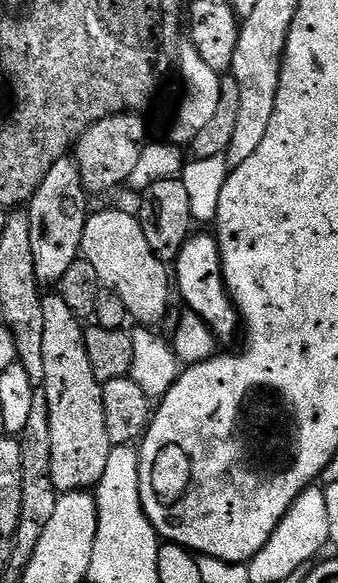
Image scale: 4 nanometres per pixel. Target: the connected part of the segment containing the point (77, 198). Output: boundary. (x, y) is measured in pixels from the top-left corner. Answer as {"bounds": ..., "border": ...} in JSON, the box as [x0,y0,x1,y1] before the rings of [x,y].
{"bounds":[27,155,91,287],"border":[[[66,155],[53,164],[43,183],[27,206],[31,219],[31,252],[35,254],[35,275],[42,286],[53,287],[67,275],[67,267],[81,257],[83,227],[87,223],[91,206],[90,194],[85,188],[76,160]]]}

